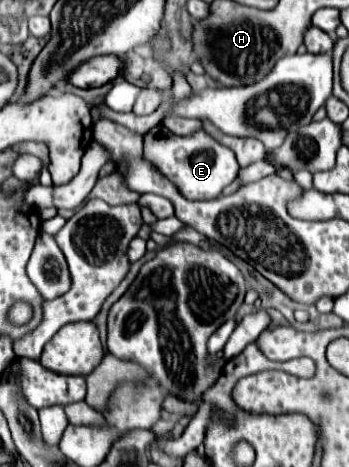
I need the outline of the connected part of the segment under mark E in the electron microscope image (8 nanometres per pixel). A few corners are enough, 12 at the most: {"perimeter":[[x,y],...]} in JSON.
{"perimeter":[[159,124],[145,152],[189,200],[219,198],[239,172],[203,130]]}

